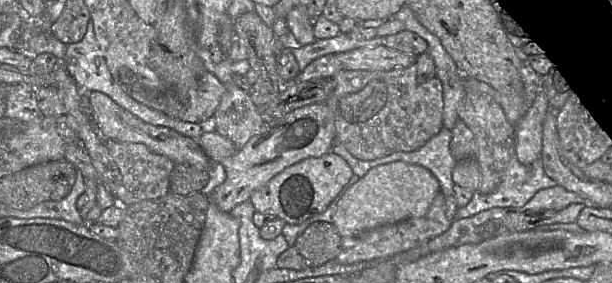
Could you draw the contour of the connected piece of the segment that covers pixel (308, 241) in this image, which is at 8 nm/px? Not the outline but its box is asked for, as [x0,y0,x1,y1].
[295,221,345,266]

